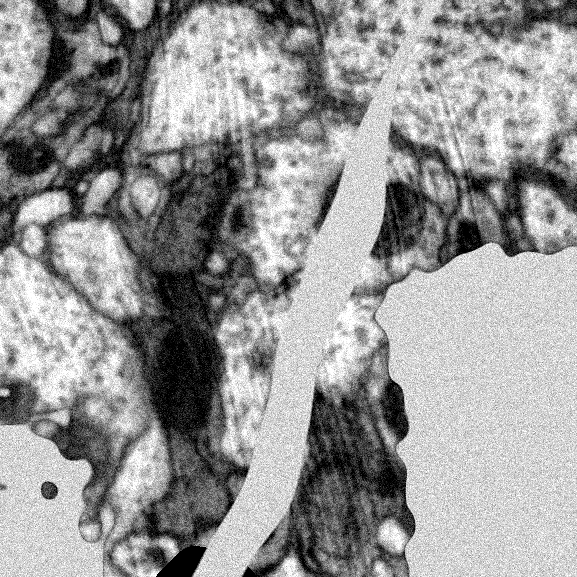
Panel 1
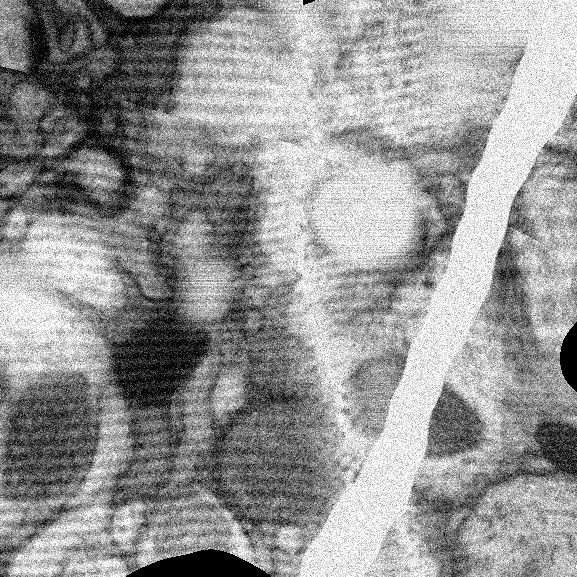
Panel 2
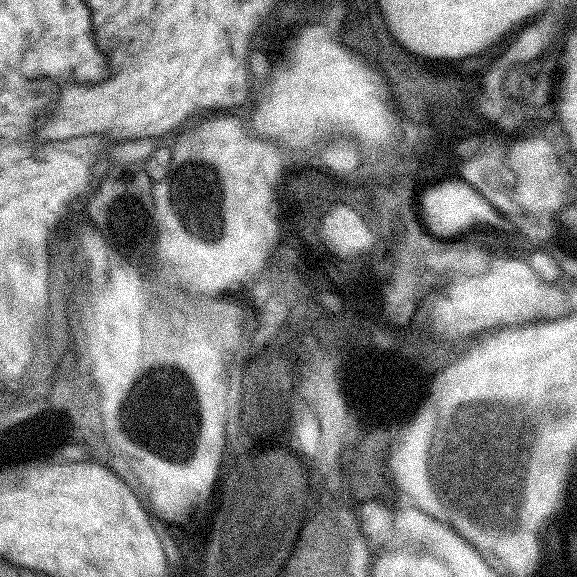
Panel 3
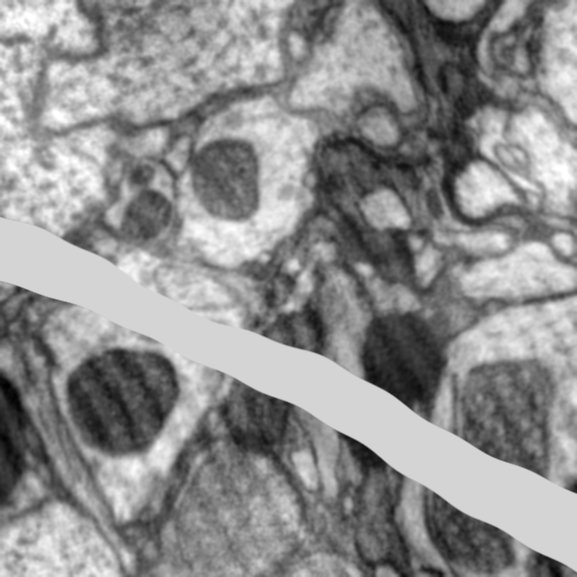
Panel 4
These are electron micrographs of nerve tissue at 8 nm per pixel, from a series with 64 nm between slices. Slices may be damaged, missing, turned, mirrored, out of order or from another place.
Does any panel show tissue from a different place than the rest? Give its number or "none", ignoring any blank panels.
none

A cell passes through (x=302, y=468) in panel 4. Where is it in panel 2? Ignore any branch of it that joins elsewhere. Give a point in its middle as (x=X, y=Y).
(x=228, y=393)

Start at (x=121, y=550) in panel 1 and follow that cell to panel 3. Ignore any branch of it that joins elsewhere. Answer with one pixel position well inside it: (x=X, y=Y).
(x=375, y=520)

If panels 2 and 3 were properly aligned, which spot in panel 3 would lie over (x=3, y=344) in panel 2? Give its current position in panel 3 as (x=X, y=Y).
(x=555, y=368)

